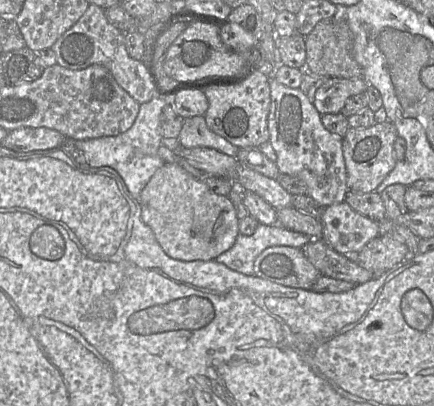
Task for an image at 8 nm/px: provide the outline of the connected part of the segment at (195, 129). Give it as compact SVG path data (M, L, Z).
M194 116L184 120L178 141L183 148L212 148L231 157L236 157L240 148L212 132L204 116Z

